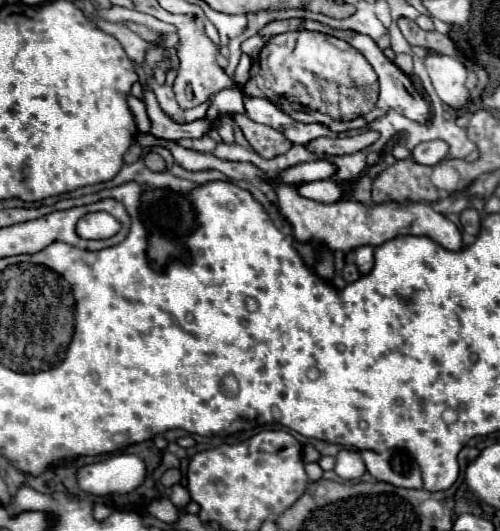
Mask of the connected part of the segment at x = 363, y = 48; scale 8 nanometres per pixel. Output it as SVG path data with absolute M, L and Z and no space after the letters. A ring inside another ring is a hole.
M345 31L345 37L343 37L351 47L355 47L369 63L371 63L371 67L375 69L375 73L379 73L379 99L377 99L377 103L375 103L375 111L371 113L371 115L367 115L367 117L363 117L367 123L371 123L371 119L375 119L379 113L387 113L389 109L395 109L397 113L401 113L401 115L405 115L407 119L411 119L411 121L417 121L417 123L425 123L429 117L431 117L431 109L429 109L429 103L421 97L421 93L415 89L415 85L411 83L411 79L393 63L393 61L389 61L385 55L383 55L383 51L377 47L377 43L371 39L371 37L367 37L367 35L359 35L359 33L353 33L353 31Z

